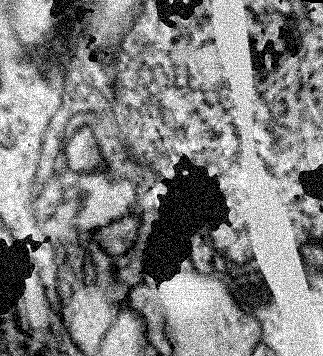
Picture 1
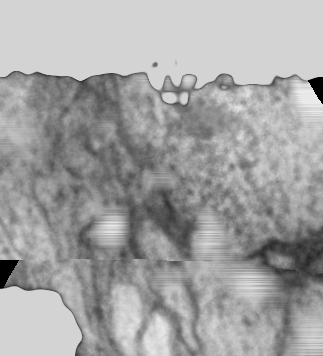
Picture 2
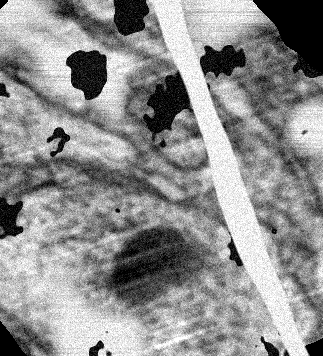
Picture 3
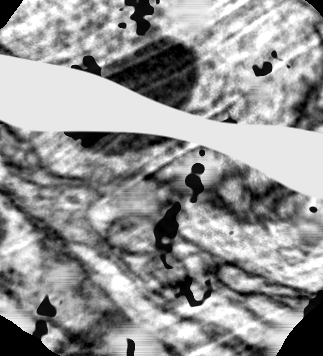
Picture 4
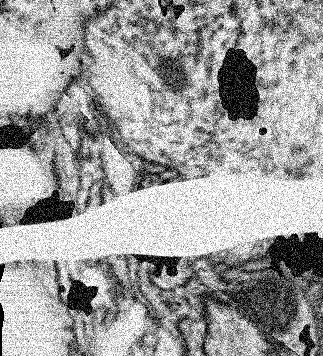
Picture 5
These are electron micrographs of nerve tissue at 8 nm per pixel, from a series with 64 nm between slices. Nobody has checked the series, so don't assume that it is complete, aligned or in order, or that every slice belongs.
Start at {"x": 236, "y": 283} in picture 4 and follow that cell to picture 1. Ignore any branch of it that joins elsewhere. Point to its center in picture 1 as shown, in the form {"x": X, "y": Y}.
{"x": 145, "y": 298}

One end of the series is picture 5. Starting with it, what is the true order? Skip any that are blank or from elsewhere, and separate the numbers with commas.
5, 1, 2, 3, 4

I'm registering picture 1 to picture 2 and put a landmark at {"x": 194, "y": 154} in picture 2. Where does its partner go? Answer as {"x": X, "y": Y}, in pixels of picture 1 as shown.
{"x": 200, "y": 157}

